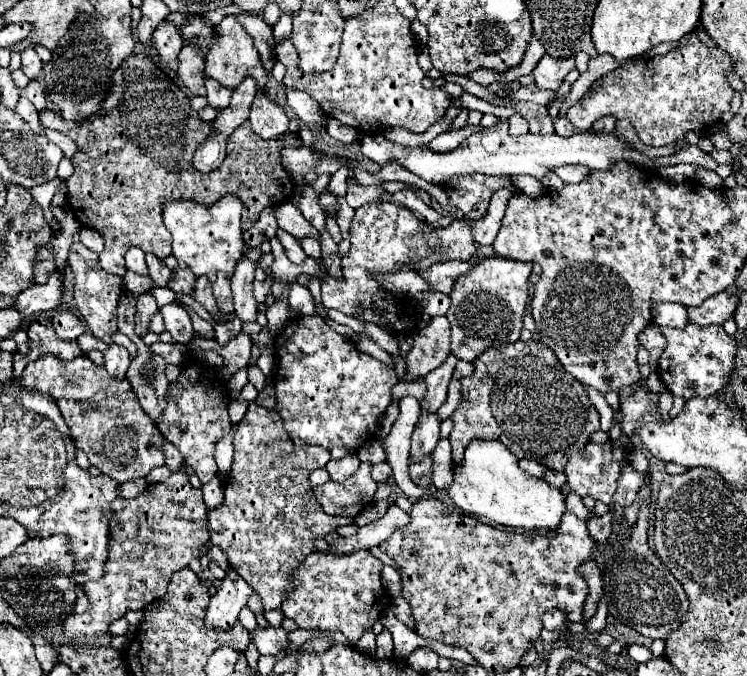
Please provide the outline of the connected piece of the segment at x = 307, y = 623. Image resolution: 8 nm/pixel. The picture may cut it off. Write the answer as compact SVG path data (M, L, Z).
M369 551L351 553L349 557L311 553L293 573L293 587L281 603L283 615L293 619L299 629L341 631L349 639L349 645L355 645L391 603L391 597L381 585L381 569L383 563Z

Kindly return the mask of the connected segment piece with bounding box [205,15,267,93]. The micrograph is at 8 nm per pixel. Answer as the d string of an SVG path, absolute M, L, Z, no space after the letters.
M229 15L225 17L219 25L217 25L217 37L211 45L211 51L207 53L207 63L205 63L205 75L217 79L223 87L227 89L237 89L237 85L245 79L245 77L253 77L257 83L257 91L265 93L267 91L267 73L259 61L257 49L253 47L253 39L251 35L239 25L239 21Z

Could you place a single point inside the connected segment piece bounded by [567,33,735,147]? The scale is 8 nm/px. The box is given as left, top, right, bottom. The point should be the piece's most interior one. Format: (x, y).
(664, 97)

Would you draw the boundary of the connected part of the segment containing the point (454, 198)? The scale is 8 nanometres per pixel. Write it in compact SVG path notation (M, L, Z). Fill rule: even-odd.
M465 175L465 177L453 177L447 181L445 189L451 199L451 203L465 213L465 219L477 221L481 213L487 211L487 201L491 195L511 183L511 177L483 177L483 175Z

